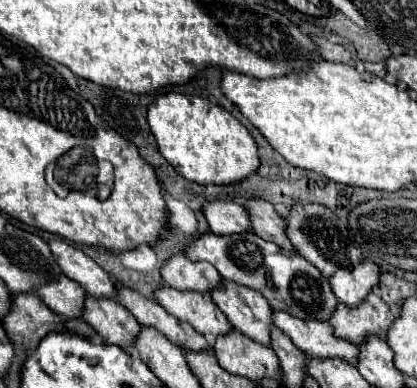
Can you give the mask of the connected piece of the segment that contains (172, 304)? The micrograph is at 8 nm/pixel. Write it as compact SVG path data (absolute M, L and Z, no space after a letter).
M161 286L155 290L155 300L173 316L189 322L199 334L225 334L231 330L229 320L215 306L209 292L183 292L171 286Z

